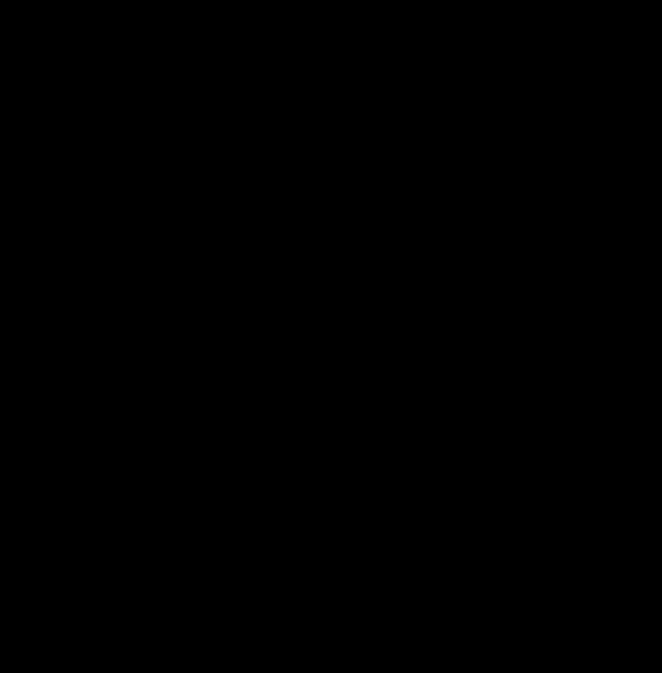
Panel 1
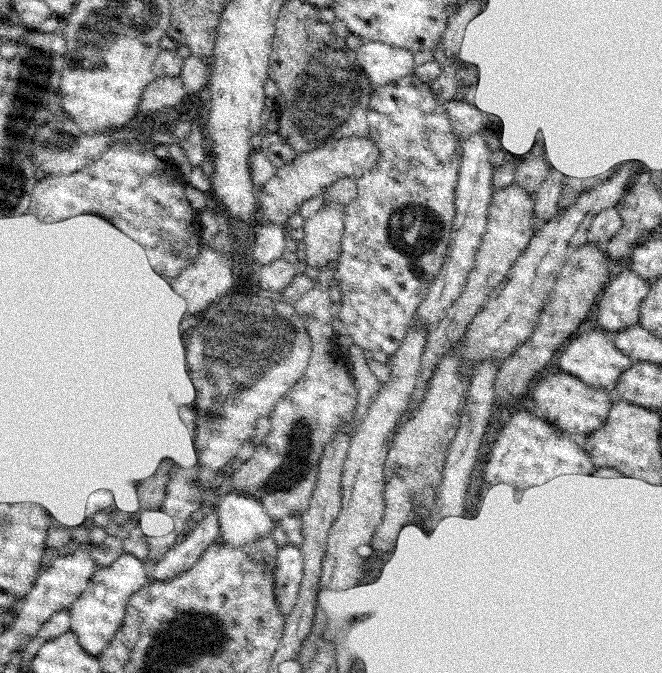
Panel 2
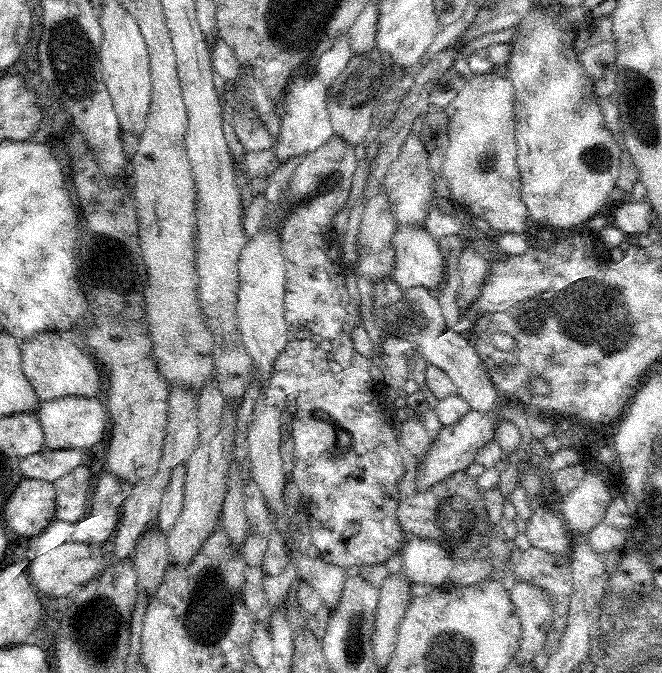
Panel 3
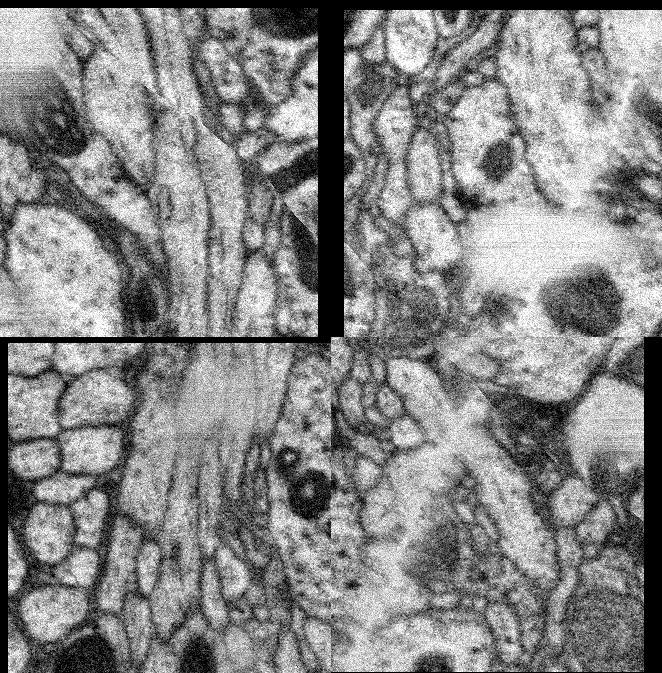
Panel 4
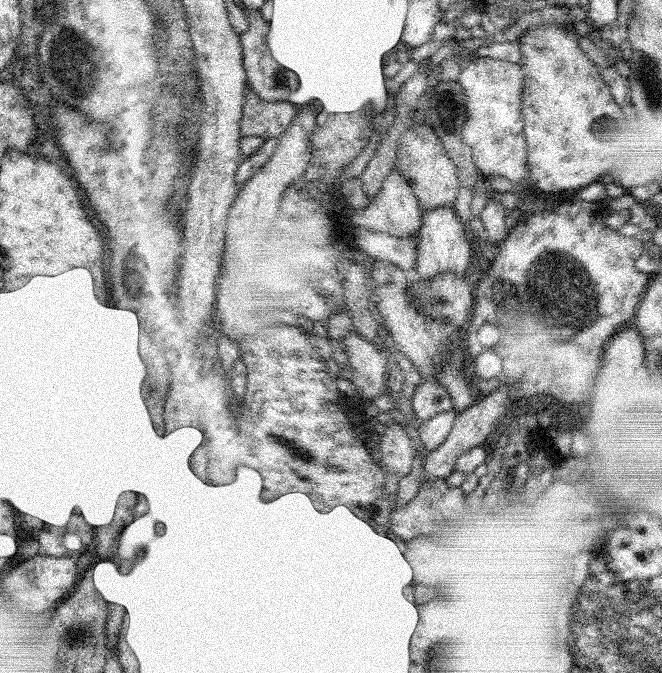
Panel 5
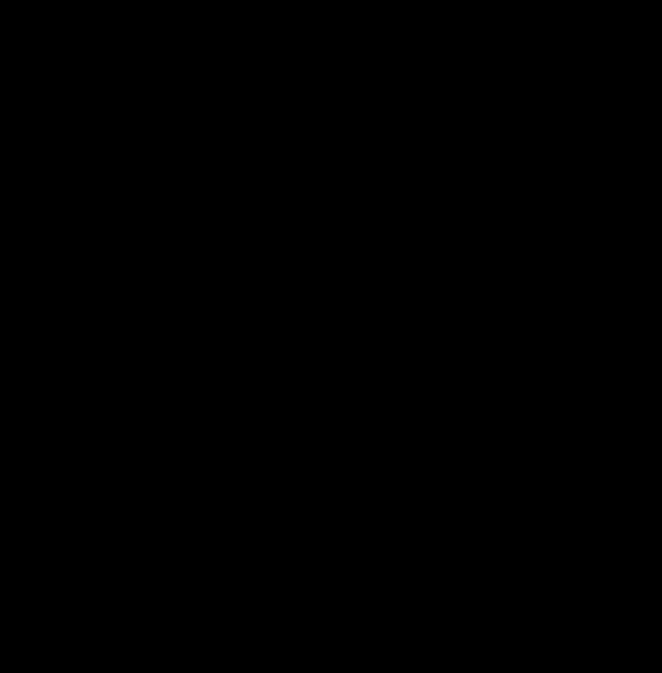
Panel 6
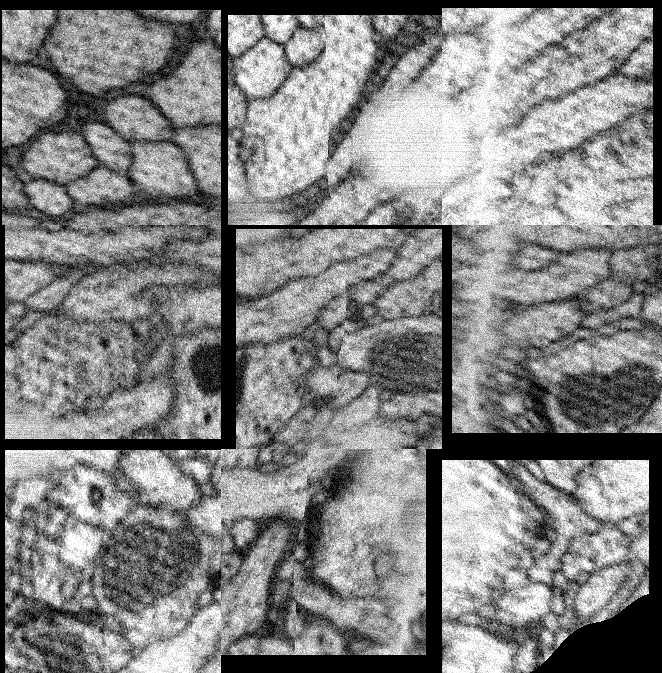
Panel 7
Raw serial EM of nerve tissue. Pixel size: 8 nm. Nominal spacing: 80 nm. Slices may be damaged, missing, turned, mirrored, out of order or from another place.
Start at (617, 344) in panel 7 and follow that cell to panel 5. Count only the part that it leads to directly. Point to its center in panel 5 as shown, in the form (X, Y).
(494, 129)

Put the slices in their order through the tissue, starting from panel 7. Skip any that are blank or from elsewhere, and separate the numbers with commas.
7, 2, 4, 3, 5

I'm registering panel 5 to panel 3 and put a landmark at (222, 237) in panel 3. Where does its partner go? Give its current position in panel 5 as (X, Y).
(215, 199)

